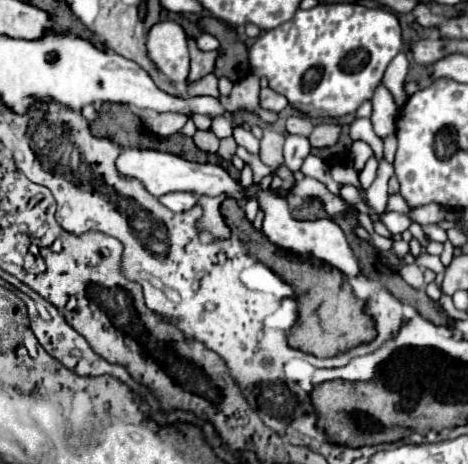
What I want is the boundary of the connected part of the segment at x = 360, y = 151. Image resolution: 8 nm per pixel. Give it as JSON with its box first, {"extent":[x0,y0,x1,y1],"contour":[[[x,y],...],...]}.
{"extent":[350,141,374,173],"contour":[[[354,141],[352,149],[350,149],[350,159],[352,159],[354,169],[356,169],[358,173],[364,169],[366,161],[368,161],[372,155],[374,155],[374,153],[372,153],[372,149],[370,149],[368,143],[364,143],[364,141]]]}

